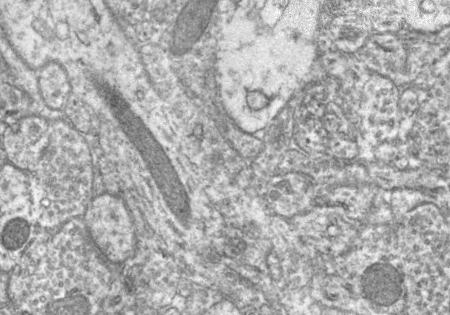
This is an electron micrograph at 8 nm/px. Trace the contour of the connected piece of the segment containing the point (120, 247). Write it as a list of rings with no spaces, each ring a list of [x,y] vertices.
[[[108,192],[94,197],[83,218],[95,246],[106,261],[121,264],[134,255],[137,243],[134,222],[122,198]]]

